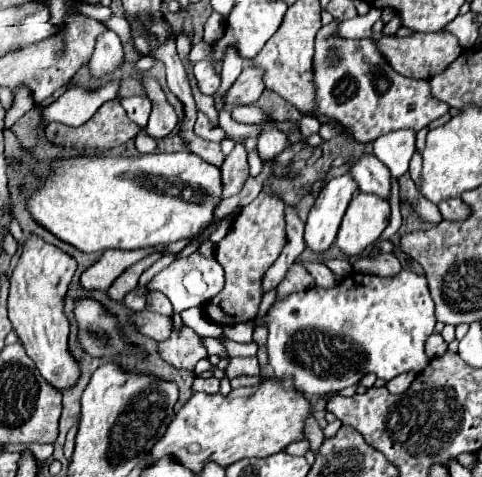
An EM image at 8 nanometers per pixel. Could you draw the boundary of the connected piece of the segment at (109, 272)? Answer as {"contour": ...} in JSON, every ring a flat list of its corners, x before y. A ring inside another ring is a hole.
{"contour":[[136,249,136,251,104,251,104,255,100,257,98,263,94,263,92,267,88,267,82,273,82,287,84,289,108,289,114,279,128,269,130,265,134,265,136,261,140,261,144,255,148,255,152,249]]}

